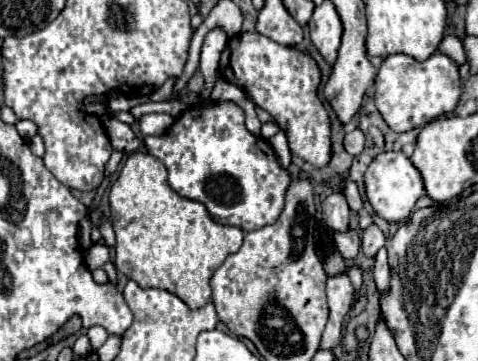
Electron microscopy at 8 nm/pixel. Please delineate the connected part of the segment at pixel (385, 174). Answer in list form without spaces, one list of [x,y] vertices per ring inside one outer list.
[[[383,151],[371,161],[369,169],[365,171],[365,191],[377,215],[387,219],[389,223],[399,223],[411,215],[417,199],[425,195],[425,185],[421,173],[403,151]]]

